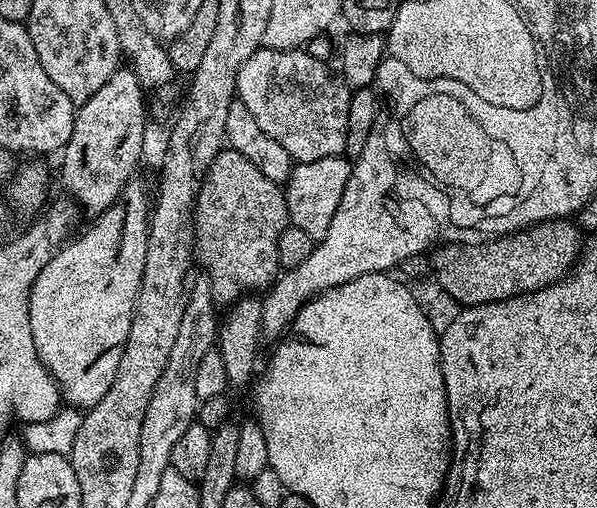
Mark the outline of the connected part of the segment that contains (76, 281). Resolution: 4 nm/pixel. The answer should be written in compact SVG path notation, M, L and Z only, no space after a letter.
M137 180L126 183L120 196L82 235L71 237L40 268L40 276L30 289L30 323L32 340L36 344L38 358L58 384L61 397L66 397L71 407L89 408L95 406L112 388L116 368L120 368L120 356L124 356L124 344L132 328L132 316L136 308L136 296L140 280L144 276L144 252L148 252L150 231L151 199L146 199L142 186Z

